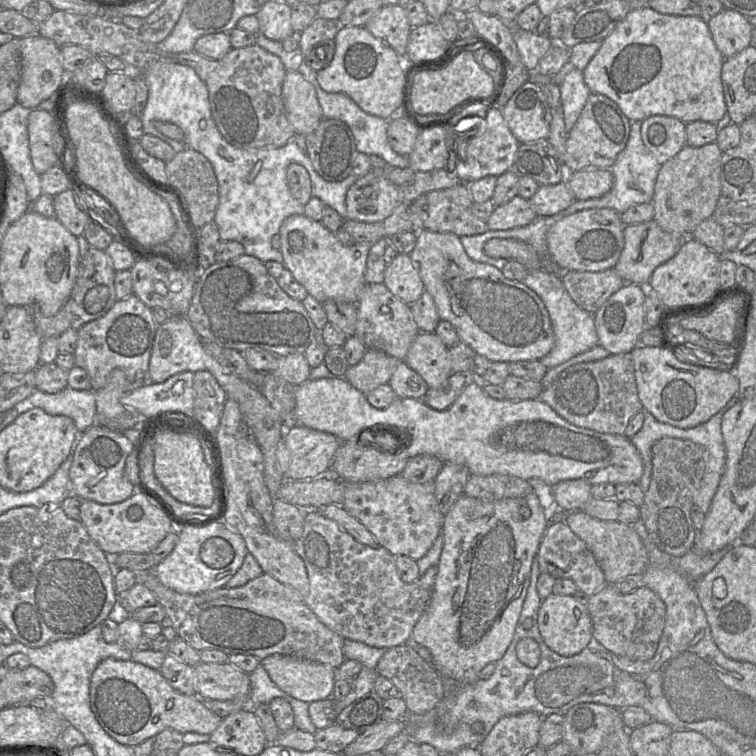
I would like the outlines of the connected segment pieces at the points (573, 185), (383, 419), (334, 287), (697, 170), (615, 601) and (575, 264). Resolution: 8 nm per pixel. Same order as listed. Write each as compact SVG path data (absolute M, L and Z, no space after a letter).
M587 168L567 173L565 182L576 200L588 200L601 197L609 192L614 178L610 169Z
M331 377L331 378L321 378L317 380L310 380L303 382L302 384L296 386L295 391L296 398L296 407L295 407L295 417L297 425L305 426L314 430L322 431L330 433L336 436L342 442L348 440L361 440L364 438L364 443L371 444L374 442L372 440L367 441L365 438L368 435L373 435L373 433L377 433L383 430L380 434L385 434L388 432L392 433L392 436L395 435L401 440L403 444L403 449L406 450L406 454L409 458L413 458L420 454L428 454L432 456L436 456L445 462L452 462L460 465L464 465L468 468L470 474L487 476L492 474L507 474L515 477L523 478L525 480L529 480L532 478L540 479L550 486L555 485L556 483L563 480L572 480L572 479L583 479L590 485L600 484L600 483L612 483L616 484L630 484L630 483L638 483L642 474L643 474L643 463L637 448L631 443L629 438L625 435L617 435L617 434L605 434L599 433L594 430L581 428L575 426L560 415L558 415L548 404L537 399L527 399L520 401L513 401L509 399L497 400L487 395L483 387L474 383L468 382L458 398L453 402L453 404L447 408L446 410L438 411L435 410L428 405L426 405L422 399L414 399L414 398L396 398L387 408L385 409L377 409L373 407L366 398L366 395L353 387L345 378L343 377Z
M294 214L287 217L282 222L278 234L281 242L280 251L283 257L283 265L291 272L296 281L306 289L308 295L313 296L320 303L329 299L352 304L357 303L366 285L364 275L367 255L373 244L355 242L352 246L345 246L337 239L335 233L329 231L320 221L312 220L304 214Z
M712 142L701 147L685 145L673 158L662 164L658 173L652 204L653 220L666 232L690 236L697 225L712 217L721 196L722 151Z
M606 583L598 592L588 598L586 607L592 620L592 635L606 649L618 656L640 661L650 660L655 655L665 627L666 606L654 591L640 585L630 593L621 594L613 587L613 584Z
M610 208L585 209L557 221L547 233L552 261L561 271L598 272L614 268L624 247L620 213Z

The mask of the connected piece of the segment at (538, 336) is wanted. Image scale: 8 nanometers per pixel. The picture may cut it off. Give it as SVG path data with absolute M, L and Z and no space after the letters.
M420 230L414 249L409 254L419 270L425 290L434 299L439 318L455 328L460 341L470 346L477 354L490 362L518 362L539 360L547 355L554 345L554 334L549 314L540 297L522 281L507 279L496 267L473 261L466 254L460 237L454 233Z

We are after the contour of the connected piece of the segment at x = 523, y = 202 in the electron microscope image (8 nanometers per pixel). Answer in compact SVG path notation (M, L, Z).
M516 195L507 203L495 207L487 225L489 230L508 230L527 226L536 217L529 201Z

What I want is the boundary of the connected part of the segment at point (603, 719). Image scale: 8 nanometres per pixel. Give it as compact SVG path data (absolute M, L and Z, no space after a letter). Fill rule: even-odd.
M581 703L571 707L564 714L563 737L562 741L566 742L574 752L574 755L598 753L604 745L608 736L614 731L625 727L621 710L597 703Z

